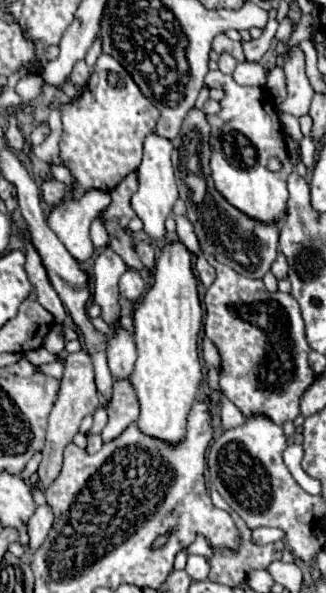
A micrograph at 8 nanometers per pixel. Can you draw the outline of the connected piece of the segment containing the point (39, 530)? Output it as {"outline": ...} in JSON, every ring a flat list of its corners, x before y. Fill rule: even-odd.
{"outline":[[48,504,38,506,34,516,28,520,28,544,26,544,26,548,30,552,34,552,42,546,42,542,48,536,48,530,52,528,52,522,54,522,54,516,52,516,50,506]]}

